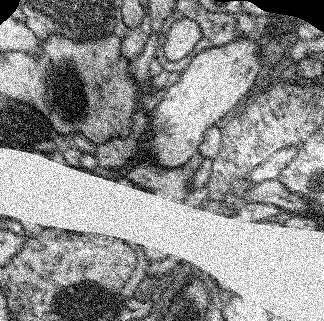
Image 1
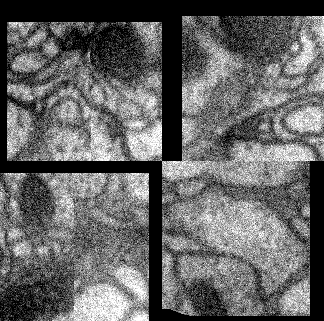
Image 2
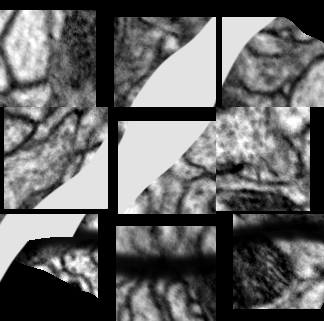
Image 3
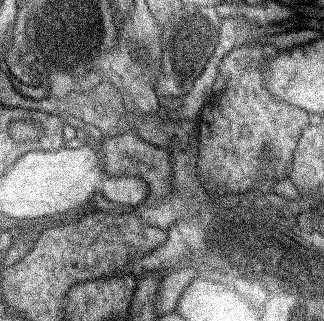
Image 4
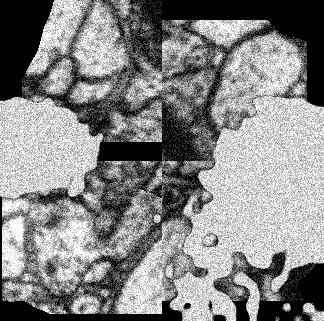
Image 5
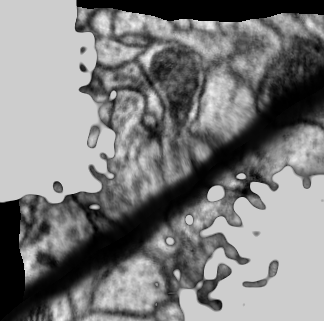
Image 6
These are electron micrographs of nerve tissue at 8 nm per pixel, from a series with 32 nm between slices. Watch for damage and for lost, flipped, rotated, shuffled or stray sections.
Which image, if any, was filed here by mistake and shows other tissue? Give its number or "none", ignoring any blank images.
none

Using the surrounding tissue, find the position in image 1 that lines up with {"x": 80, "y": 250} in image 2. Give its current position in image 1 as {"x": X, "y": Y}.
{"x": 195, "y": 286}

